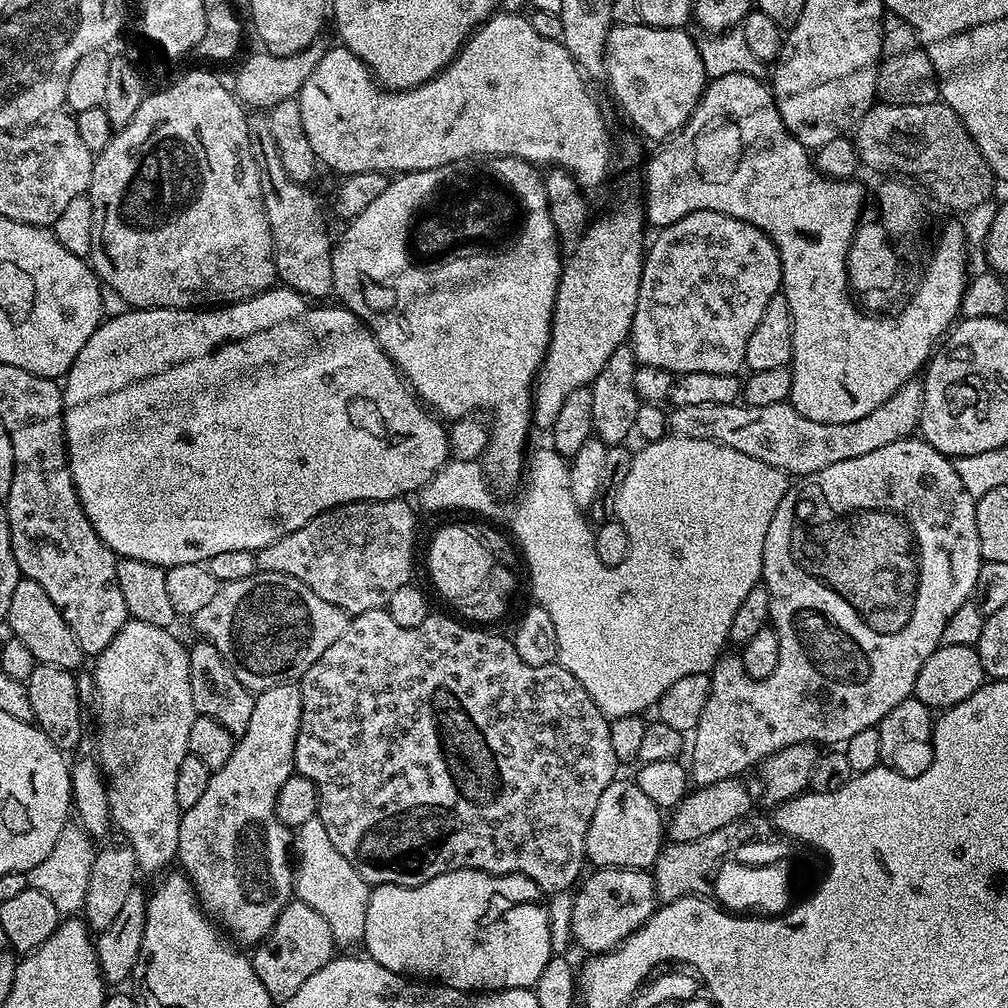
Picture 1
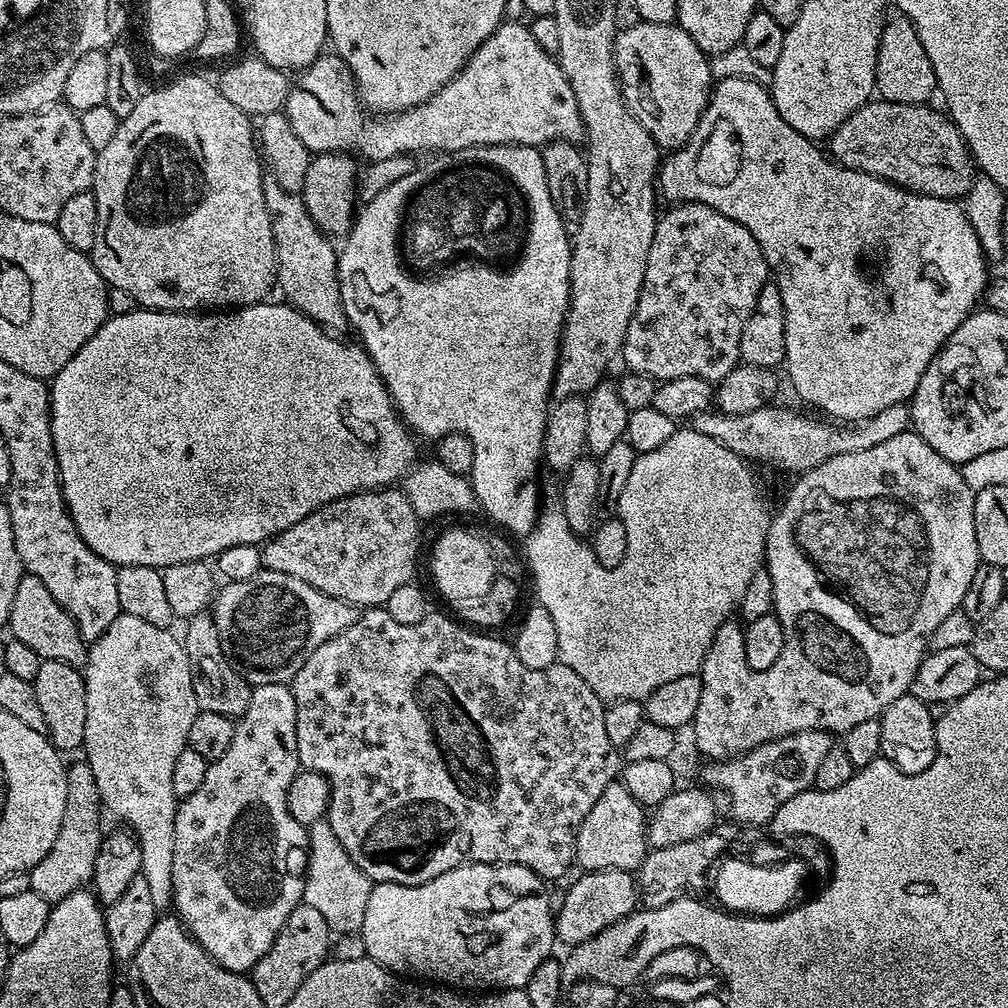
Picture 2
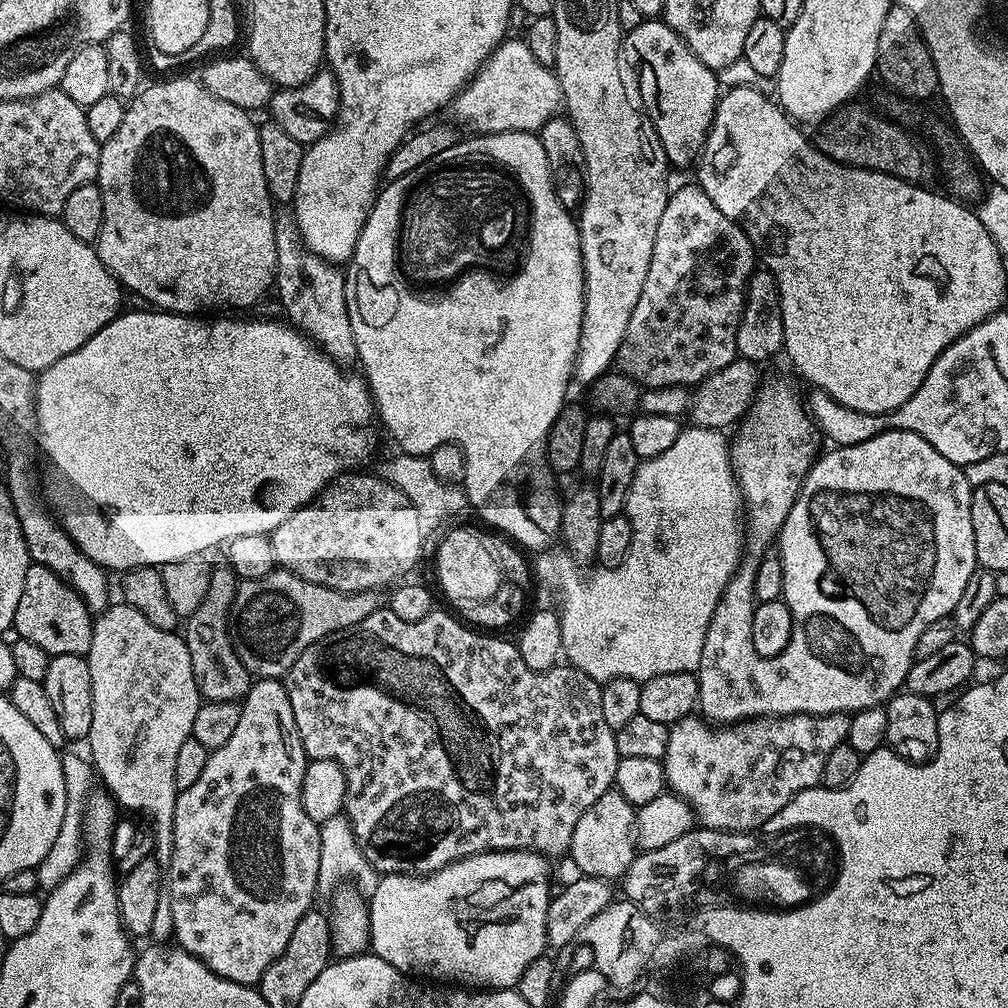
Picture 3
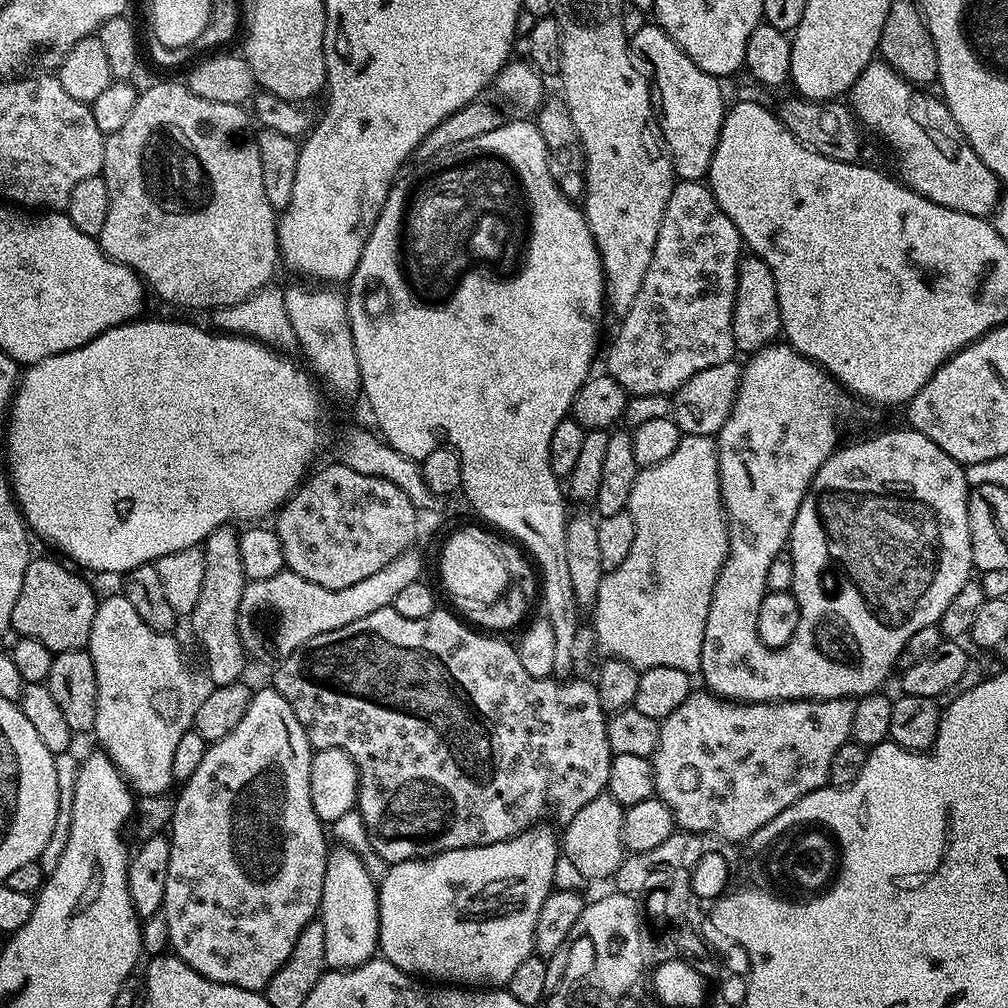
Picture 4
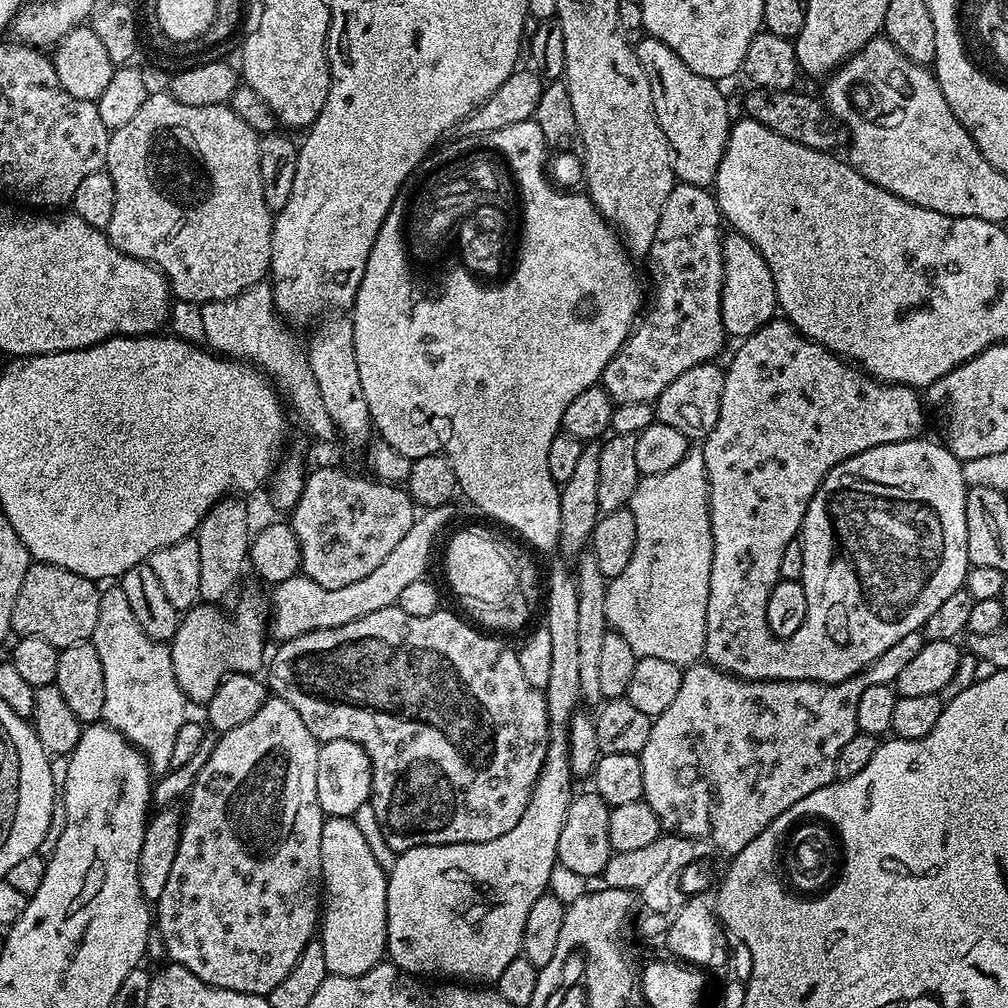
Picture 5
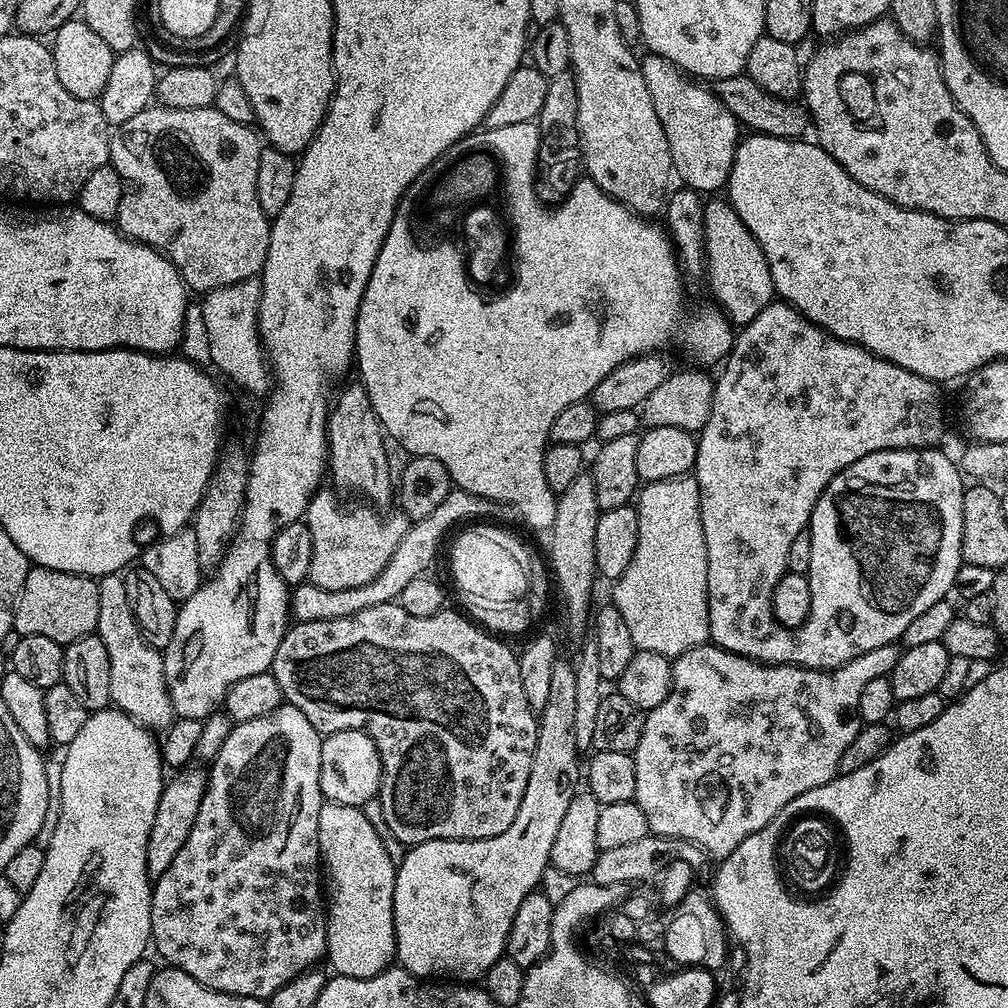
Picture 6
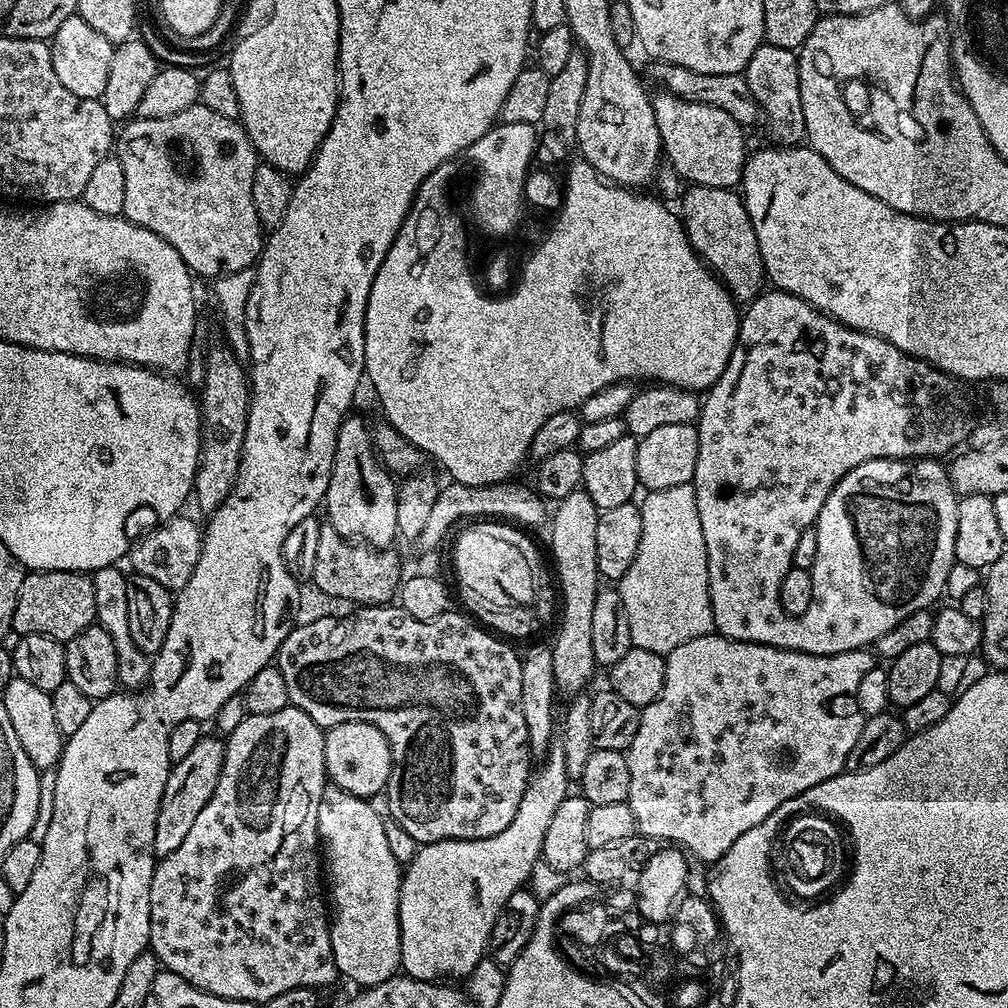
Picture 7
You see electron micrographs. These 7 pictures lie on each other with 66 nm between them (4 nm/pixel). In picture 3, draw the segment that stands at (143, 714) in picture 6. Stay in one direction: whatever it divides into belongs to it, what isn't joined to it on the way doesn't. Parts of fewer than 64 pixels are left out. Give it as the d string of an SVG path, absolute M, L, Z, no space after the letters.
M112 602L95 617L86 659L90 666L94 694L94 722L90 722L86 747L92 751L90 761L95 775L121 809L141 812L145 816L143 819L150 822L155 844L154 859L161 866L166 866L174 850L174 806L177 794L174 765L182 742L192 739L194 718L202 703L194 678L194 666L190 666L190 650L186 650L183 635L158 630L158 626L146 622L146 618L142 618L134 606Z

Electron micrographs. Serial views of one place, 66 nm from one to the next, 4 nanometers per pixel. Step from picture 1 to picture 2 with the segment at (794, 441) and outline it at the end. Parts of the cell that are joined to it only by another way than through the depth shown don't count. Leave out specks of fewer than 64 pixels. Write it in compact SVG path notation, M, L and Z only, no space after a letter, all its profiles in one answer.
M907 403L890 406L882 414L874 414L865 420L857 420L852 425L840 422L825 422L823 419L811 420L808 416L795 416L788 408L770 408L763 406L746 414L726 416L719 410L700 412L692 417L690 426L706 438L714 438L734 454L745 461L764 460L788 472L803 474L822 466L838 454L854 454L854 450L870 450L870 446L879 446L886 438L902 434L910 428L910 408Z

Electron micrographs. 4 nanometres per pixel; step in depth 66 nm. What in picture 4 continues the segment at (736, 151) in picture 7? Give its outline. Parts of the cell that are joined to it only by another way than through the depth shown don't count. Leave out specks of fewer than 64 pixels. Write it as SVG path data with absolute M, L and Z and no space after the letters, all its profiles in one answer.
M645 22L638 34L630 37L630 51L637 68L648 78L652 89L652 107L656 109L656 120L664 135L664 145L668 147L668 156L672 159L672 171L680 180L703 181L710 170L714 150L722 130L726 111L724 92L720 89L721 81L715 76L706 74L701 68L673 42L655 22Z

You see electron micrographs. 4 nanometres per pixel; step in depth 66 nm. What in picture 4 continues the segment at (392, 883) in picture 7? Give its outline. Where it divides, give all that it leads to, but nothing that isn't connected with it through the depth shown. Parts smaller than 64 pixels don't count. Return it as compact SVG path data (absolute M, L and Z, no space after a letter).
M349 846L336 847L328 854L318 919L324 927L325 965L332 970L343 970L357 968L377 955L380 946L380 894L377 881L372 881L360 857L363 855Z

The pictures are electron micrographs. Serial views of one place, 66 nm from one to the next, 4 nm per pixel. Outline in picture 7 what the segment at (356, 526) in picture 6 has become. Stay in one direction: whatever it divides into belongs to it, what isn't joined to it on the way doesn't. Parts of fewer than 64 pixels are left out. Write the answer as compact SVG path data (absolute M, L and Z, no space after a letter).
M321 523L322 534L318 537L318 559L314 562L311 583L324 596L340 595L353 600L356 606L384 606L397 595L402 571L400 560L392 550L381 550L363 542L353 542L340 536L331 524Z

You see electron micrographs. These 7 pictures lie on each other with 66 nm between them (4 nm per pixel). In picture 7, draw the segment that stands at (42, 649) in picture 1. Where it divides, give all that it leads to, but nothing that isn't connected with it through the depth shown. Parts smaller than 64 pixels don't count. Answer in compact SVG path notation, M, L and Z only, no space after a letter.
M33 572L25 575L22 586L18 590L18 602L14 606L12 630L20 631L22 636L30 634L46 634L50 638L66 642L82 630L86 630L95 621L96 607L94 606L94 586L91 575L83 572Z

